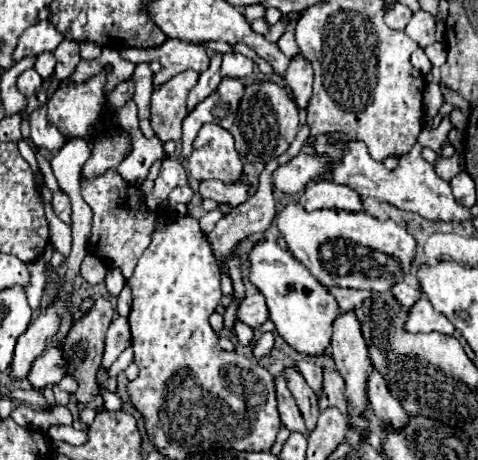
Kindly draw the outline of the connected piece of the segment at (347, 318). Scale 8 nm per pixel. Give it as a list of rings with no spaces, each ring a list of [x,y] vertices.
[[[348,311],[348,313],[340,313],[332,325],[332,341],[330,341],[330,353],[332,359],[336,363],[338,373],[344,377],[346,381],[346,399],[348,399],[348,415],[350,415],[350,425],[352,429],[356,429],[360,433],[360,429],[364,429],[368,423],[366,419],[360,417],[360,413],[366,409],[368,401],[366,401],[366,379],[368,373],[372,369],[370,357],[368,357],[368,345],[362,337],[362,329],[360,329],[360,321],[356,317],[356,311]]]

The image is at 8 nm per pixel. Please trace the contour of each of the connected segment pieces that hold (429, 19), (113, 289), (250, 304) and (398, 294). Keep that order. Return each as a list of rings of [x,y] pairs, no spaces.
[[[416,11],[408,21],[404,33],[412,37],[420,47],[428,47],[434,43],[434,17],[426,11]]]
[[[110,269],[108,273],[106,273],[106,289],[108,289],[108,293],[110,295],[114,295],[114,297],[118,297],[120,295],[120,291],[122,291],[122,287],[124,287],[124,277],[122,277],[122,273],[118,271],[118,269]]]
[[[260,293],[252,295],[252,297],[246,297],[238,311],[236,311],[236,319],[246,323],[248,327],[256,329],[260,327],[266,319],[268,319],[268,309],[266,309],[266,303],[264,303],[264,297]]]
[[[400,281],[400,283],[396,283],[394,287],[392,287],[392,295],[400,301],[400,305],[404,307],[404,309],[408,309],[408,307],[412,307],[414,305],[414,301],[420,297],[420,289],[414,285],[408,285],[406,281]]]

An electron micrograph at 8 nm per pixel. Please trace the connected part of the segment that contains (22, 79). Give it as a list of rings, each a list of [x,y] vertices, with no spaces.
[[[26,69],[26,71],[18,77],[18,91],[20,91],[22,95],[26,95],[26,97],[34,95],[40,85],[42,85],[42,79],[40,79],[40,75],[38,75],[34,69]]]

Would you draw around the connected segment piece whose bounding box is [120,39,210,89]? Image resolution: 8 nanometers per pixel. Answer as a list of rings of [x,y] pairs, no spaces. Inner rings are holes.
[[[168,39],[164,45],[150,49],[136,49],[136,47],[122,49],[120,55],[132,63],[144,63],[144,61],[150,63],[158,59],[162,63],[162,71],[154,75],[154,89],[158,89],[168,79],[172,79],[174,75],[186,69],[194,69],[202,73],[210,65],[210,57],[202,45],[192,45],[178,39]]]

